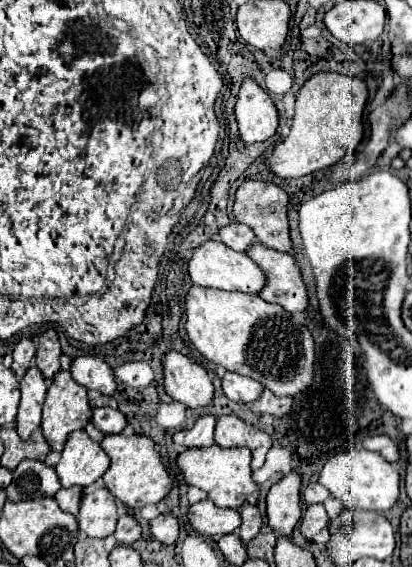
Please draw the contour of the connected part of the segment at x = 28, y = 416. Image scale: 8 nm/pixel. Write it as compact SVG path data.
M35 365L27 369L19 389L21 389L21 401L17 413L17 433L21 439L27 439L41 423L41 407L47 391L45 379Z

